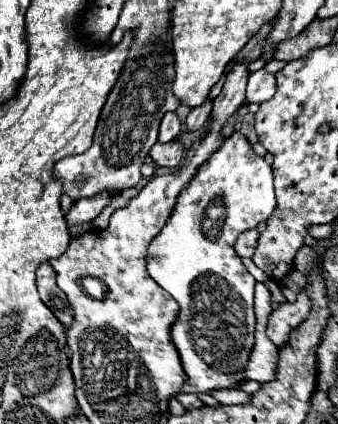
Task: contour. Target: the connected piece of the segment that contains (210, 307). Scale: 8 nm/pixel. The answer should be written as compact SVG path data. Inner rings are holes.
M233 132L223 140L221 148L203 162L191 182L181 190L177 202L161 228L161 232L149 242L147 248L147 272L149 276L167 290L173 300L179 304L177 320L171 324L171 342L179 352L183 372L187 376L187 386L179 394L191 392L209 392L215 388L235 388L245 380L243 366L247 364L253 332L255 332L255 314L253 314L253 286L255 278L247 274L241 258L235 254L235 238L251 228L257 228L259 222L265 222L275 210L275 192L273 192L273 172L271 166L253 152L249 140L241 132Z

